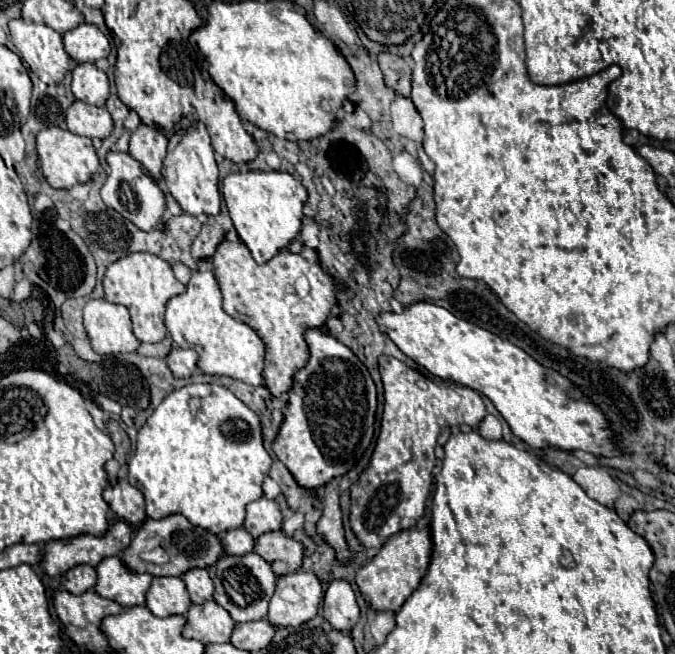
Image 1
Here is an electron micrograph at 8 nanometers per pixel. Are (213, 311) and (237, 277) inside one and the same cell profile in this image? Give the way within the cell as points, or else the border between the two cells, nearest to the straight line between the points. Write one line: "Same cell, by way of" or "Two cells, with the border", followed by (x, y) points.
Two cells, with the border (212, 271), (222, 292), (223, 310), (229, 316), (248, 324), (257, 332), (261, 339)

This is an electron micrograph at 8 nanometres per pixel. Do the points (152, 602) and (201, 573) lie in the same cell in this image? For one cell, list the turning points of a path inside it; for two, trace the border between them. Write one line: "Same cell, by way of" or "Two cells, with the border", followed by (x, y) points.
Two cells, with the border (182, 577), (183, 582), (185, 583), (186, 591), (189, 593), (189, 598), (191, 599), (192, 604)

